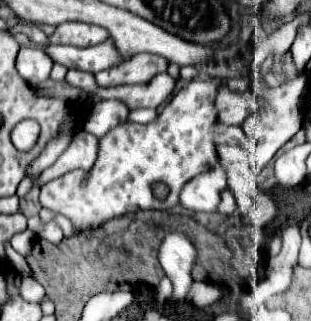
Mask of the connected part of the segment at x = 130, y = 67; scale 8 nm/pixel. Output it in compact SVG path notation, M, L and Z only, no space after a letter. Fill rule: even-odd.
M137 54L135 58L123 62L121 66L107 68L103 72L97 72L97 84L99 86L119 86L119 84L145 84L155 74L165 72L169 62L155 54Z

